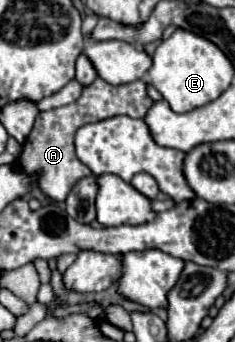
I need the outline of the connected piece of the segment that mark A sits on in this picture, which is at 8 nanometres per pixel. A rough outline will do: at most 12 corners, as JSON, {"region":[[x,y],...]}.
{"region":[[102,78],[40,112],[18,158],[52,202],[92,172],[74,154],[80,126],[144,118],[146,80]]}

